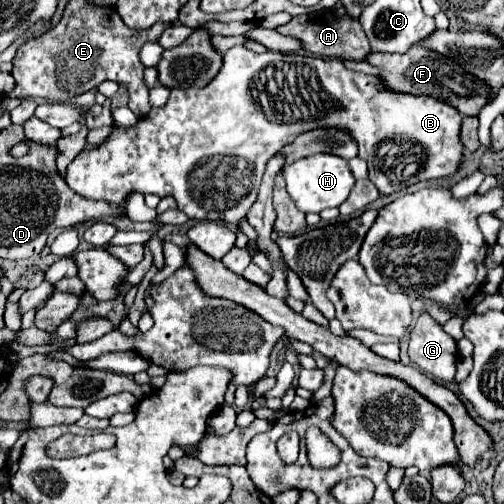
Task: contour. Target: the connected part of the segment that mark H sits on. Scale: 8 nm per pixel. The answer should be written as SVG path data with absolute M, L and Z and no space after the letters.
M317 153L299 159L297 163L285 165L283 177L287 183L287 193L295 201L297 209L301 209L303 213L321 213L327 207L339 207L349 197L351 187L355 185L355 177L347 161L337 155L325 155L325 153Z

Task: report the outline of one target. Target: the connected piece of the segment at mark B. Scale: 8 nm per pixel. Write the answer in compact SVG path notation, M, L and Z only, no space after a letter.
M237 45L233 49L229 49L225 53L225 63L221 67L221 71L209 81L209 85L195 89L181 89L175 87L171 91L171 99L155 109L153 113L147 113L145 119L139 119L139 125L135 127L115 127L111 139L107 139L101 147L95 149L83 149L73 163L67 167L67 177L65 181L69 183L69 187L73 187L73 191L77 191L81 197L85 199L105 199L117 205L125 205L125 197L133 191L141 191L141 193L155 193L159 197L175 197L177 207L189 217L189 219L197 219L197 221L225 221L225 223L233 223L237 225L239 219L243 219L249 211L249 207L255 203L257 199L257 191L259 191L259 183L261 183L261 175L265 171L267 161L285 145L291 143L297 135L301 135L303 131L309 129L317 129L317 127L337 127L341 125L343 129L349 129L353 139L359 145L359 157L367 161L369 165L369 179L375 183L375 187L383 193L383 195L391 195L397 193L397 187L407 187L413 185L417 181L425 181L425 179L439 179L439 177L449 177L453 173L459 171L461 161L463 161L463 143L461 143L461 123L463 123L463 115L453 111L453 107L447 107L445 103L441 103L441 99L429 99L427 95L395 95L393 91L385 91L381 87L381 79L375 75L363 75L363 73L355 73L343 67L343 63L339 59L321 59L321 57L311 57L311 55L287 55L287 53L273 53L273 51L265 51L265 53L253 53L249 49L245 49L243 45Z

